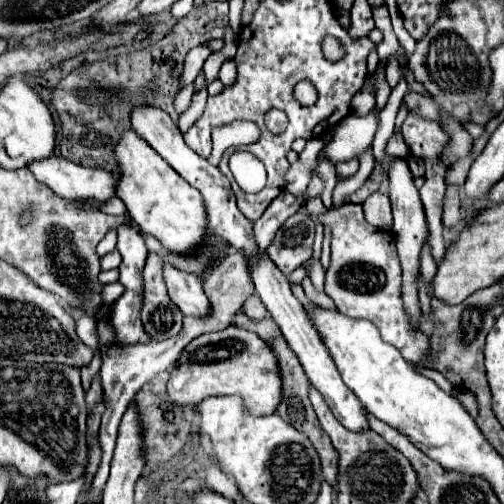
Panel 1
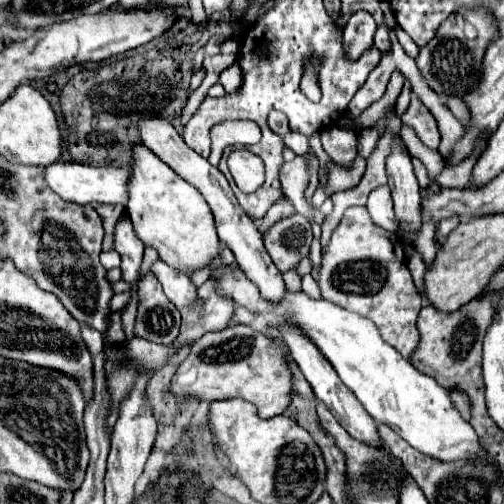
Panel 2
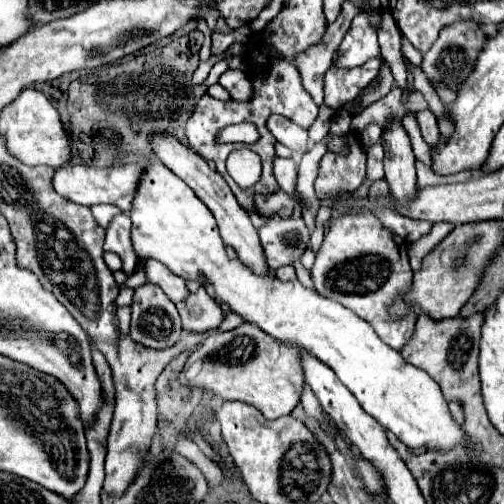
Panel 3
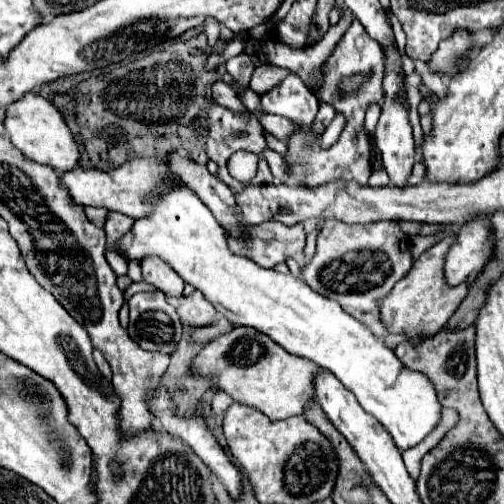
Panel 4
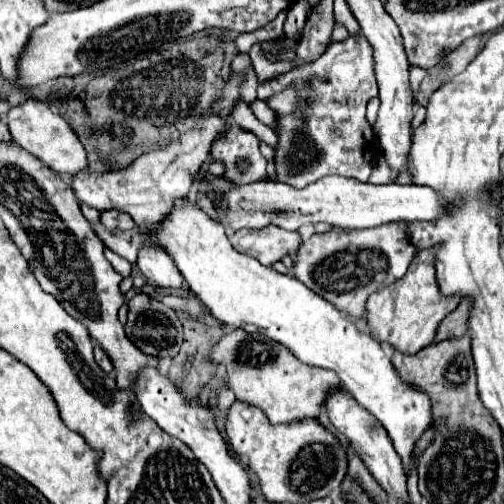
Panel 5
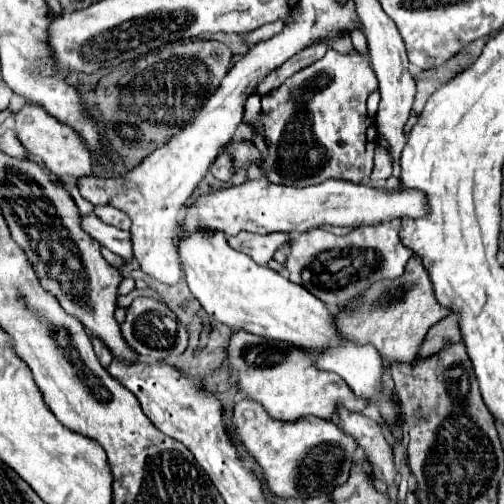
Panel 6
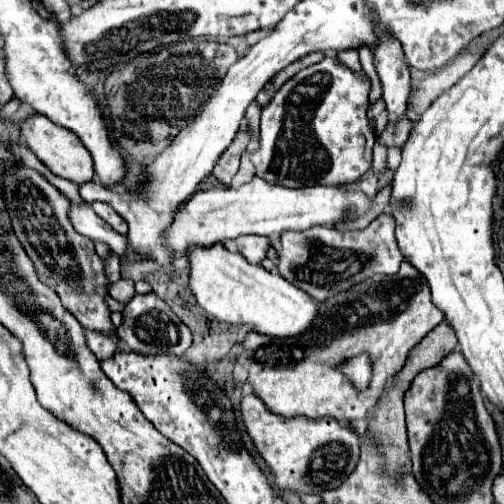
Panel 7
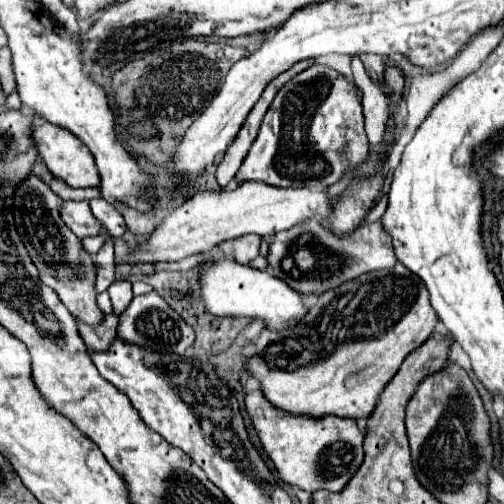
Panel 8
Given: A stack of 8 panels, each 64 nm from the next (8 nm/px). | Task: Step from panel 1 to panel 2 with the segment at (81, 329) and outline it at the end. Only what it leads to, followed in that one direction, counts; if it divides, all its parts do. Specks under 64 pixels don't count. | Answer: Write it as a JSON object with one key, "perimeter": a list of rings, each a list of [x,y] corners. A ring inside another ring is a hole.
{"perimeter":[[[82,324],[82,338],[84,338],[90,354],[100,354],[102,352],[102,336],[96,330]]]}

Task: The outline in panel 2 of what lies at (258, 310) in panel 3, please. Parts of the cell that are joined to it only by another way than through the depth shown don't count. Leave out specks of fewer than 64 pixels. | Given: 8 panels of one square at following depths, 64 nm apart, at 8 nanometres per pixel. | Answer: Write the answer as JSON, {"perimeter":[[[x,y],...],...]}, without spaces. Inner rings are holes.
{"perimeter":[[[136,146],[132,178],[128,182],[128,216],[134,232],[144,246],[158,252],[158,258],[168,266],[192,276],[196,270],[210,268],[212,260],[220,254],[220,238],[216,236],[214,216],[196,188],[180,180],[176,172],[156,158],[148,148]],[[232,264],[210,268],[210,276],[216,280],[216,292],[220,296],[230,298],[236,306],[244,306],[250,312],[264,316],[266,326],[272,332],[280,334],[280,326],[284,322],[300,328],[302,334],[308,336],[308,340],[312,340],[312,344],[316,344],[322,356],[332,364],[340,380],[354,392],[364,410],[376,422],[390,426],[418,452],[434,456],[442,462],[458,460],[464,454],[470,458],[484,456],[474,428],[460,418],[448,392],[434,378],[416,370],[396,348],[386,344],[380,338],[378,328],[368,318],[352,314],[324,298],[314,300],[302,290],[286,290],[286,296],[278,304],[272,304],[264,300],[260,290],[256,290],[256,284],[248,280],[248,276],[244,276],[238,266]]]}

